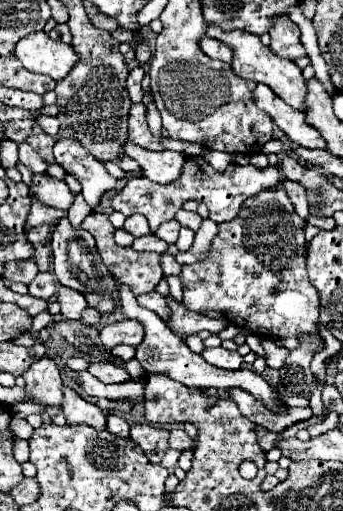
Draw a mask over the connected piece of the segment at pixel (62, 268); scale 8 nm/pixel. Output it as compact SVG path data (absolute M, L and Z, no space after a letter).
M66 216L60 218L60 222L52 232L52 254L54 254L54 274L62 286L82 292L84 298L88 300L88 306L96 308L98 312L110 312L118 306L118 290L116 290L114 278L104 266L96 250L94 238L86 230L74 228Z

